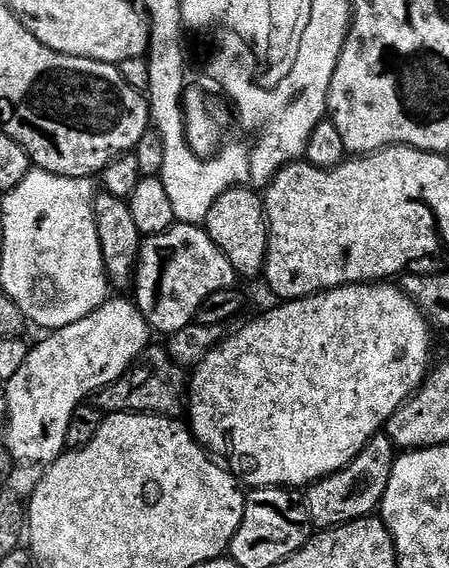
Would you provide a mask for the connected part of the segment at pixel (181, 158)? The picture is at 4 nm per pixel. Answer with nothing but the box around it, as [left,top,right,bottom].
[160,137,246,225]

